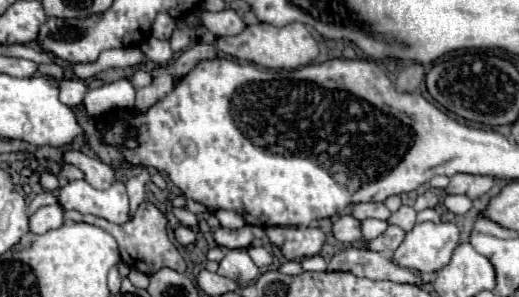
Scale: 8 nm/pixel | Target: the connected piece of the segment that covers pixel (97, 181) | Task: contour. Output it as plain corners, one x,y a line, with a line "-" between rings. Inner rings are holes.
68,150
68,152
64,152
62,160
64,160
64,164
78,166
86,174
86,180
90,182
90,186
94,186
98,190
108,188
112,184
112,180
114,180
114,170
108,164
104,164
102,160
90,158
84,152

